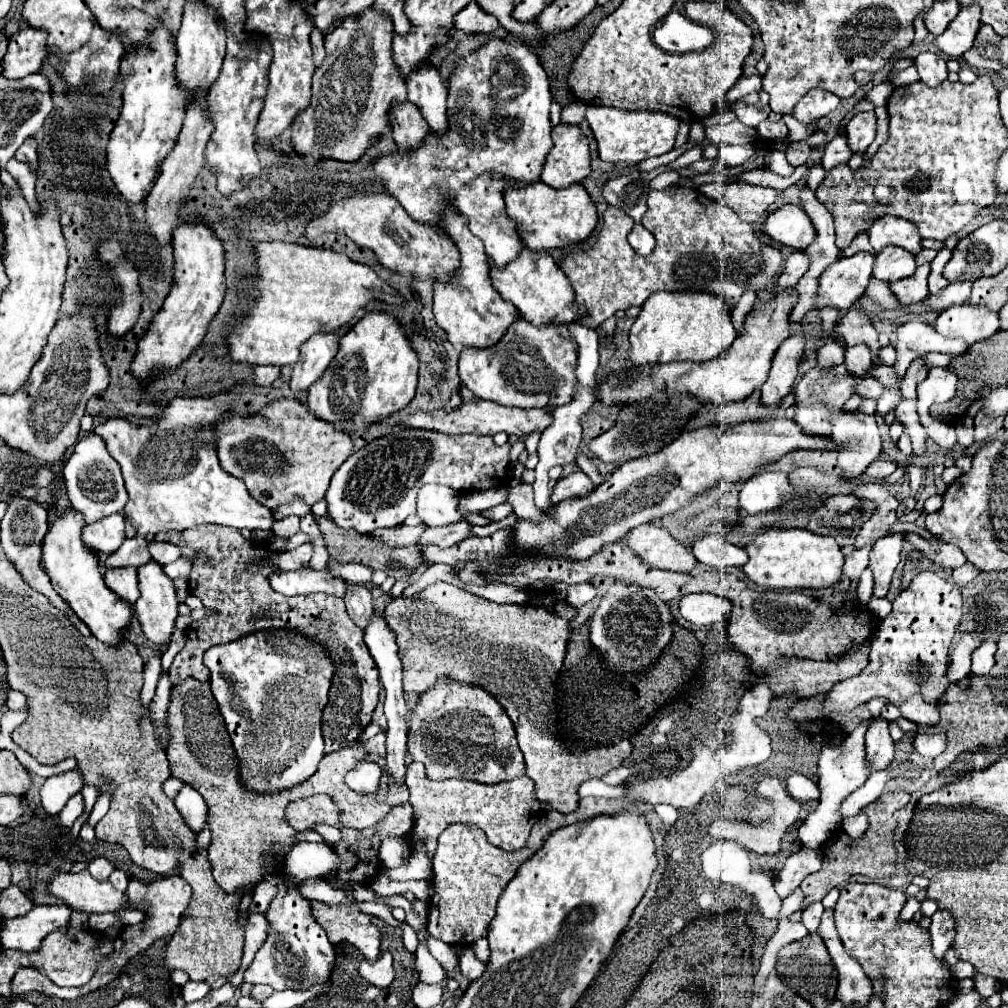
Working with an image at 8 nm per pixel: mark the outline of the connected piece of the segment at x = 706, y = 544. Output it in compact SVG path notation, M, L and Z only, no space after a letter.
M708 534L694 542L692 554L698 562L714 566L718 570L726 568L742 568L748 562L748 554L742 546L730 544L720 534Z

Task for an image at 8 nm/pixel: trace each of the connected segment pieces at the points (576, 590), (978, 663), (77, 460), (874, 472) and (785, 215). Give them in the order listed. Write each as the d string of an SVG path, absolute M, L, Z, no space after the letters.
M576 584L576 586L568 588L568 602L576 608L590 602L594 596L596 596L596 590L592 584Z
M986 640L982 642L974 652L972 652L972 672L982 676L994 666L994 652L996 652L996 642Z
M94 432L84 436L74 446L74 452L62 470L62 476L68 486L68 498L72 502L72 508L84 516L86 524L98 522L110 514L122 512L128 502L120 466L106 450L106 442L102 442L102 438L98 438L98 434L94 434Z
M876 460L872 462L872 466L866 470L866 476L872 478L872 480L884 480L886 476L890 476L894 472L896 464L892 462L882 462L882 460Z
M786 204L766 218L762 232L768 234L774 242L804 250L810 246L810 242L814 242L814 224L808 218L810 216L804 214L800 206Z

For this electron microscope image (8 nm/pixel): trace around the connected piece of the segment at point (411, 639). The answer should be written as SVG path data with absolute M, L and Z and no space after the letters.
M436 582L412 598L392 598L384 610L384 616L398 636L398 656L404 666L404 692L422 694L424 690L434 686L436 678L452 676L460 682L482 686L490 694L494 694L514 722L518 746L526 758L526 774L536 784L536 798L550 802L558 812L574 812L578 806L578 786L590 778L600 778L630 756L632 744L628 739L608 746L578 748L560 734L562 726L556 700L558 674L564 664L570 638L570 622L566 618L554 616L548 610L536 606L502 606L446 582Z

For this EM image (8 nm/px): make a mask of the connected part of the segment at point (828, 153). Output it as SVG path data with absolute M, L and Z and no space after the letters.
M836 136L834 140L830 140L826 144L826 150L824 150L824 160L822 160L822 166L826 172L830 172L834 166L838 164L846 164L850 160L850 148L848 148L848 142L844 136Z

